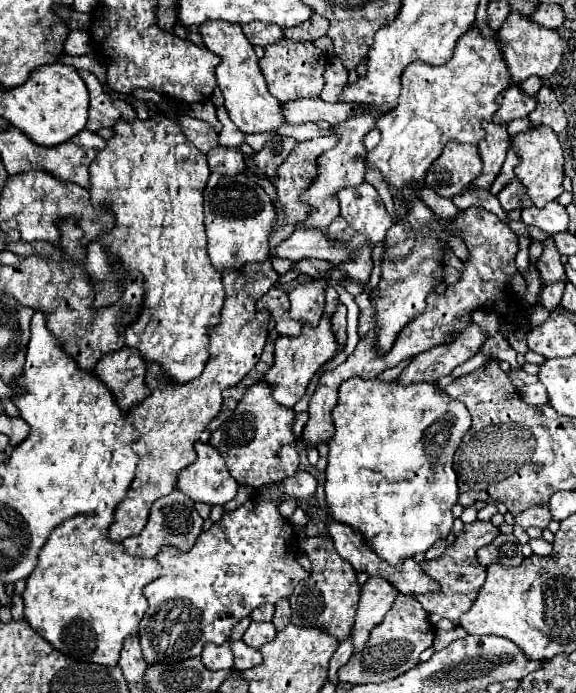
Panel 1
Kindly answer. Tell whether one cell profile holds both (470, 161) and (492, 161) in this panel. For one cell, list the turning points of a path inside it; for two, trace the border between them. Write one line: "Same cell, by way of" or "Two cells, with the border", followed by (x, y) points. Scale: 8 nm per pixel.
Two cells, with the border (468, 190), (472, 181), (475, 181), (480, 176), (482, 167), (484, 167), (477, 145)

